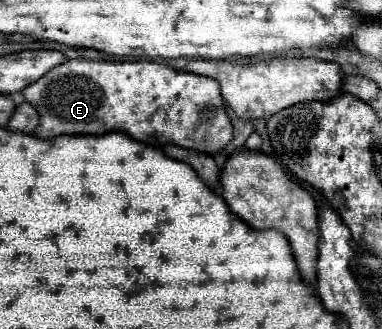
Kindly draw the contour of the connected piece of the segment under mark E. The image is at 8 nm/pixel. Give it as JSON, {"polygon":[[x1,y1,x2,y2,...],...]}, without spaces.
{"polygon":[[68,60,24,88,24,98,38,110,38,138,60,134,126,132,154,148,176,144,206,154,220,152,234,136,218,82,148,60,94,62]]}

